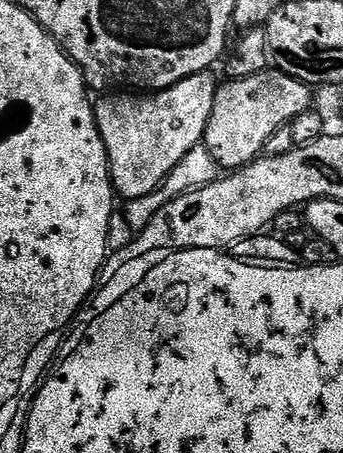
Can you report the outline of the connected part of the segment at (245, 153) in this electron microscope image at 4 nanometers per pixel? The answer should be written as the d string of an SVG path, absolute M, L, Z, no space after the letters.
M268 68L256 76L223 81L214 97L212 116L208 120L204 139L207 152L226 172L250 165L265 151L266 142L278 129L289 127L297 114L311 109L310 94L311 87L277 68Z

